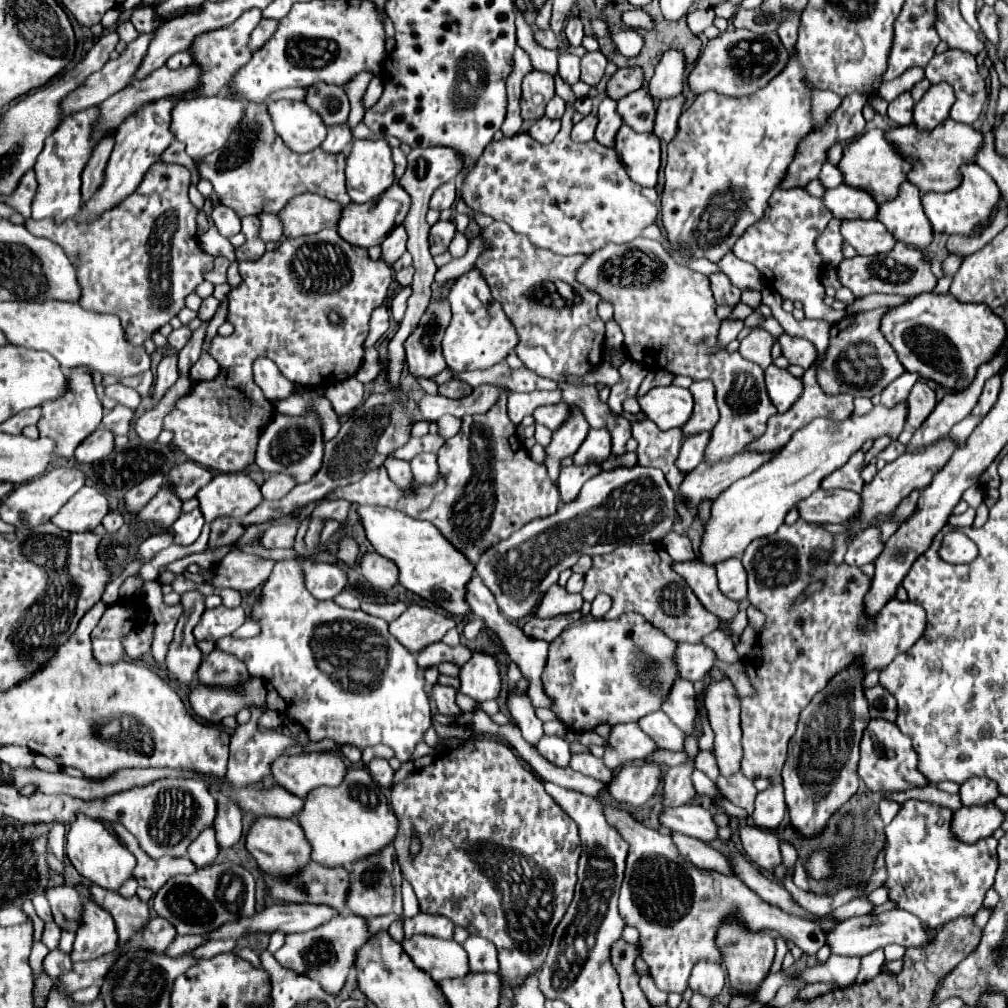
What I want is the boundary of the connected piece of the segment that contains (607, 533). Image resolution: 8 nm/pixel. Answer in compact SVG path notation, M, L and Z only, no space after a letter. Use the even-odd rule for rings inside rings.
M618 467L614 471L602 471L594 479L586 481L578 499L574 503L562 503L554 515L546 519L534 519L526 527L518 529L510 539L492 545L476 565L476 573L482 577L484 585L494 593L498 609L512 623L526 623L536 617L536 609L544 593L558 581L558 575L564 569L572 569L582 555L602 555L610 553L626 543L658 543L662 541L674 525L674 491L666 483L660 469L654 467Z

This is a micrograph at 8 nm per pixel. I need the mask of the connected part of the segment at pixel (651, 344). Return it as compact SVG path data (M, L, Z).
M636 237L630 243L622 245L606 245L600 251L588 255L586 263L576 271L578 283L590 287L590 291L598 293L600 299L610 301L614 307L614 319L624 333L624 349L632 361L640 361L650 369L666 369L672 375L688 375L694 381L710 379L716 389L716 401L720 409L720 421L710 433L710 441L706 447L704 461L718 463L724 461L738 451L742 451L748 443L758 439L764 433L766 421L776 413L764 385L764 371L756 363L744 359L738 351L728 353L726 347L718 345L718 329L720 319L716 317L716 303L710 291L710 281L706 275L688 269L674 261L672 253L654 239Z

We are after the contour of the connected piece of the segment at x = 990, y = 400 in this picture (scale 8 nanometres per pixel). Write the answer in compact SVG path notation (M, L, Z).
M996 375L996 377L990 377L990 379L986 381L984 391L982 391L982 395L980 395L980 399L978 399L978 405L974 407L972 415L984 417L984 415L994 407L996 399L998 399L998 393L1000 393L1000 377Z

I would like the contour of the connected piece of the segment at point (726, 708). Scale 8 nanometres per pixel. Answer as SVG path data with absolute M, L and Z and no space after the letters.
M728 677L712 683L704 695L710 727L716 735L714 755L722 775L732 775L734 771L740 771L742 729L738 699L740 697Z

